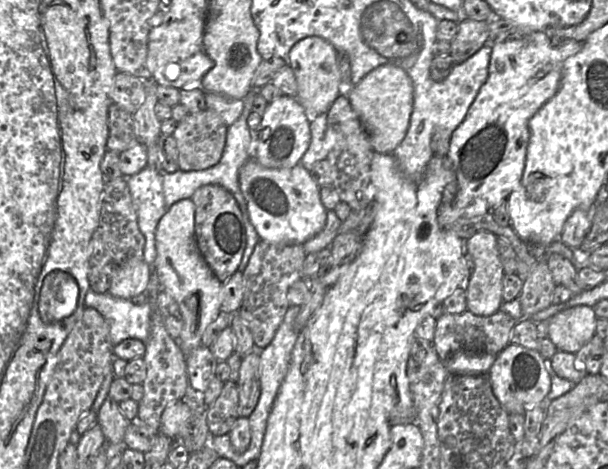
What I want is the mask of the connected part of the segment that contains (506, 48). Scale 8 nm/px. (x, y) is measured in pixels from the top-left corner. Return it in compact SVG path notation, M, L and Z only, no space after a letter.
M531 32L520 37L509 37L505 40L494 40L490 42L492 45L492 53L489 62L489 72L486 82L480 88L475 100L471 104L463 122L453 131L449 143L449 151L447 159L454 170L458 183L458 190L452 204L441 204L438 214L438 221L441 227L451 226L460 218L473 218L492 212L503 200L518 187L521 182L525 168L527 146L529 143L529 127L530 118L557 92L562 77L562 69L564 62L571 56L577 54L583 48L583 42L576 40L561 40L557 37L549 37L545 32Z

